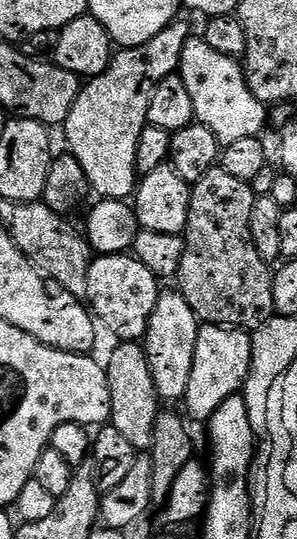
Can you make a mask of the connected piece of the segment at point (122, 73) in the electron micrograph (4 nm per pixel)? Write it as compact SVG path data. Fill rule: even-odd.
M180 23L166 26L162 34L154 34L142 46L117 51L108 69L81 87L62 126L68 139L67 151L82 166L88 187L95 195L97 192L97 197L127 201L136 191L138 138L149 124L150 98L154 98L154 90L163 80L177 75L182 50L190 39L187 26Z

